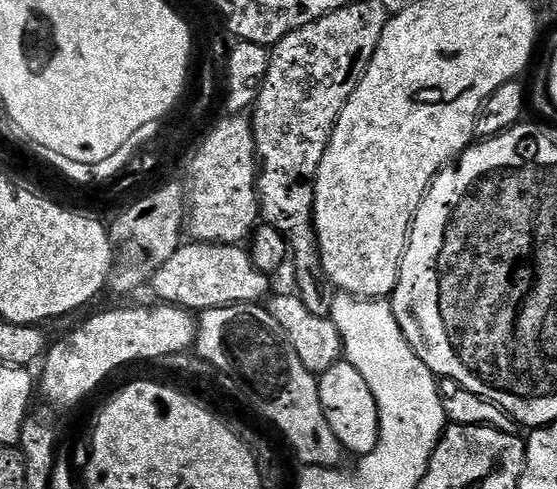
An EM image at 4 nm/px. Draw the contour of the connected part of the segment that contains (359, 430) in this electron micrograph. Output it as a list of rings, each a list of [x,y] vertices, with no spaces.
[[[340,360],[329,368],[329,372],[318,375],[321,408],[325,412],[325,420],[329,420],[329,428],[333,428],[333,436],[341,440],[344,451],[348,455],[362,456],[375,454],[379,448],[379,416],[377,400],[365,382],[364,376],[349,361]]]

